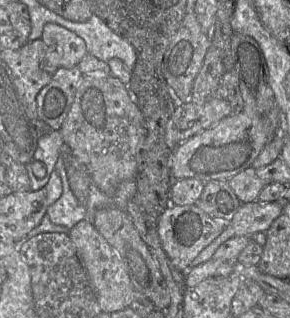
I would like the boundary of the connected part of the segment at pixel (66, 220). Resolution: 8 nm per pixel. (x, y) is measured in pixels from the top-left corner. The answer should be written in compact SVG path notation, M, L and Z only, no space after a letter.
M60 154L55 169L62 181L62 194L46 211L53 224L73 228L78 222L86 218L86 206L79 204L70 188L64 160Z

